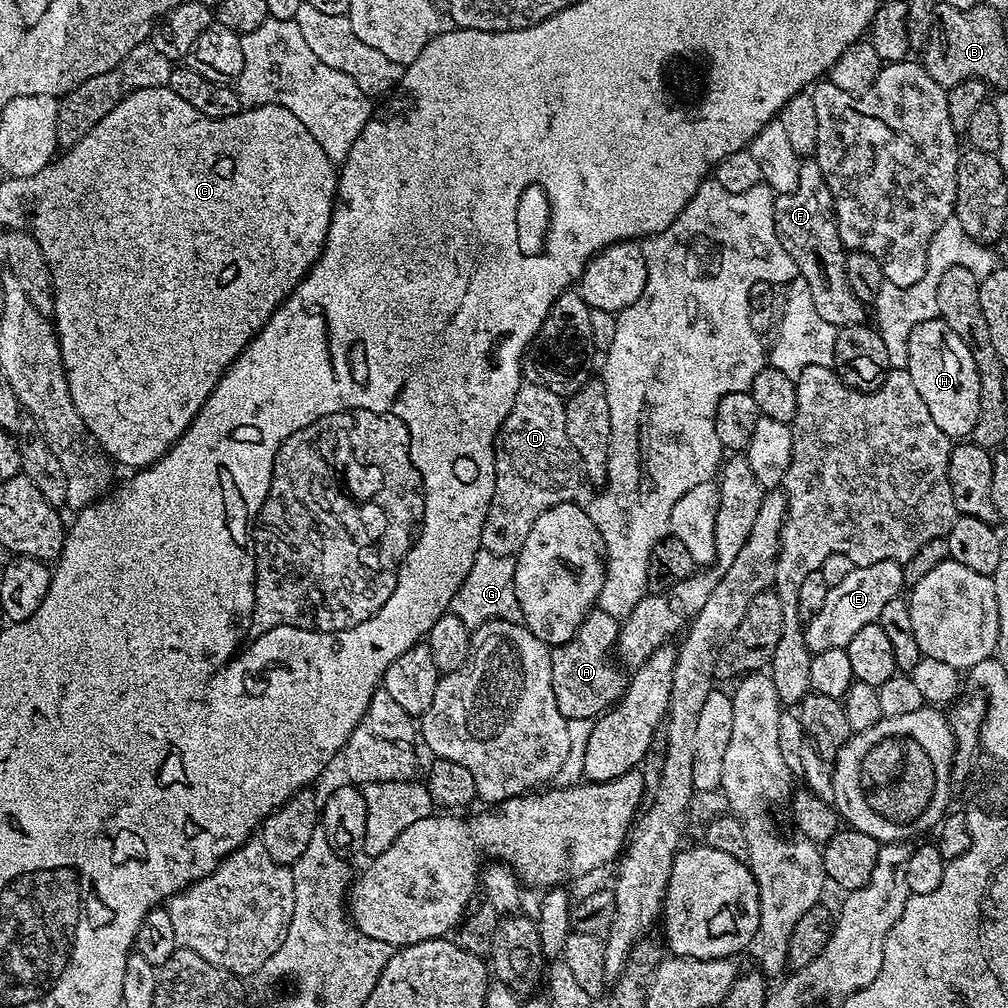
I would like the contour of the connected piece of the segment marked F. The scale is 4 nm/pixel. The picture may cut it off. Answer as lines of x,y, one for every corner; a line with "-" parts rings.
814,158
801,159
798,186
776,196
774,226
778,242
782,242
782,250
786,250
790,258
794,258
798,275
810,286
814,309
818,310
819,317
837,330
851,324
865,323
866,305
852,293
846,282
846,249
838,234
834,202
822,178
822,170

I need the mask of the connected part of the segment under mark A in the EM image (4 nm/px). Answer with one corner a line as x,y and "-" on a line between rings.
593,610
584,619
582,626
578,626
570,642
551,649
554,702
558,702
558,710
562,710
568,721
592,720
608,711
623,695
626,676
619,672
621,669
612,657
617,635
617,620
610,614

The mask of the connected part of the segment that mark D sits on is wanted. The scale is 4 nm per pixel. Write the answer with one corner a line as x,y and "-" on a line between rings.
527,382
521,383
518,394
514,394
514,406
510,406
510,414
506,414
506,422
500,424
500,430
496,434
496,477
494,478
494,494
490,498
490,506
486,510
486,522
482,522
481,549
490,554
515,557
522,546
522,542
526,542
527,536
530,535
530,529
534,527
534,521
541,514
546,514
546,510
550,510
550,506
570,504
577,499
576,495
580,492
580,476
582,480
580,456
574,450
574,446
570,446
570,438
566,438
566,410
564,409
564,400
558,394
554,394
542,386
534,386

